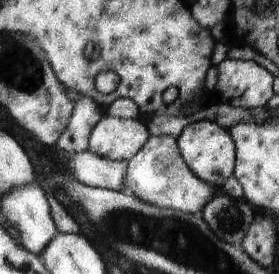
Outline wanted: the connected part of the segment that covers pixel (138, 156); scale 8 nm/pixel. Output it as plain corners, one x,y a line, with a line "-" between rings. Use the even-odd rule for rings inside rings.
151,135
148,141
127,161
125,191
145,204
162,209
200,214
218,190
200,181
180,157
177,141
170,136

